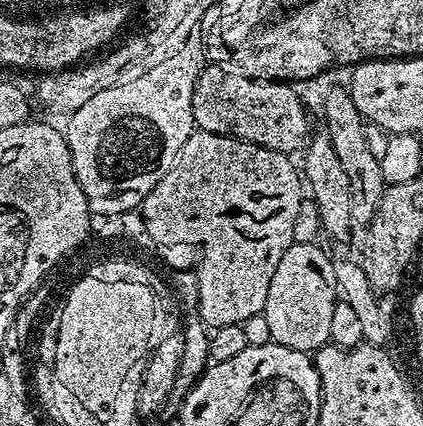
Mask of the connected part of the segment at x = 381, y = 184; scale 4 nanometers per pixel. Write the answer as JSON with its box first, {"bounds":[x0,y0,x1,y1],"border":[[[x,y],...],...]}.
{"bounds":[323,87,387,225],"border":[[[334,87],[327,95],[323,119],[331,145],[335,145],[335,153],[351,180],[351,213],[358,224],[368,225],[373,214],[379,209],[379,201],[383,197],[387,184],[380,172],[380,161],[371,153],[367,141],[365,118],[355,109],[355,101],[351,101],[351,93],[345,87]]]}

